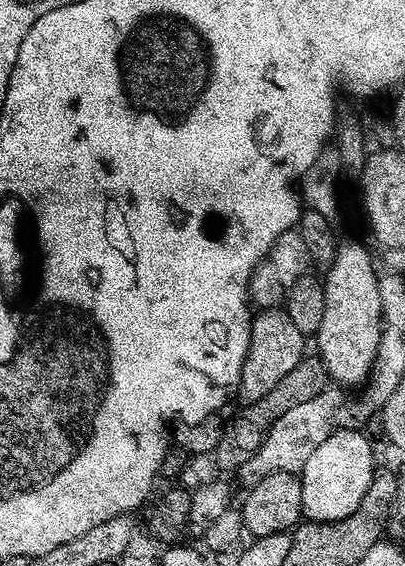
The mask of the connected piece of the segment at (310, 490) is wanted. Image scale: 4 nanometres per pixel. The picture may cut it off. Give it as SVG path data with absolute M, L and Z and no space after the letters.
M339 428L308 457L302 467L302 509L311 522L342 520L356 511L376 470L369 441L355 428Z

